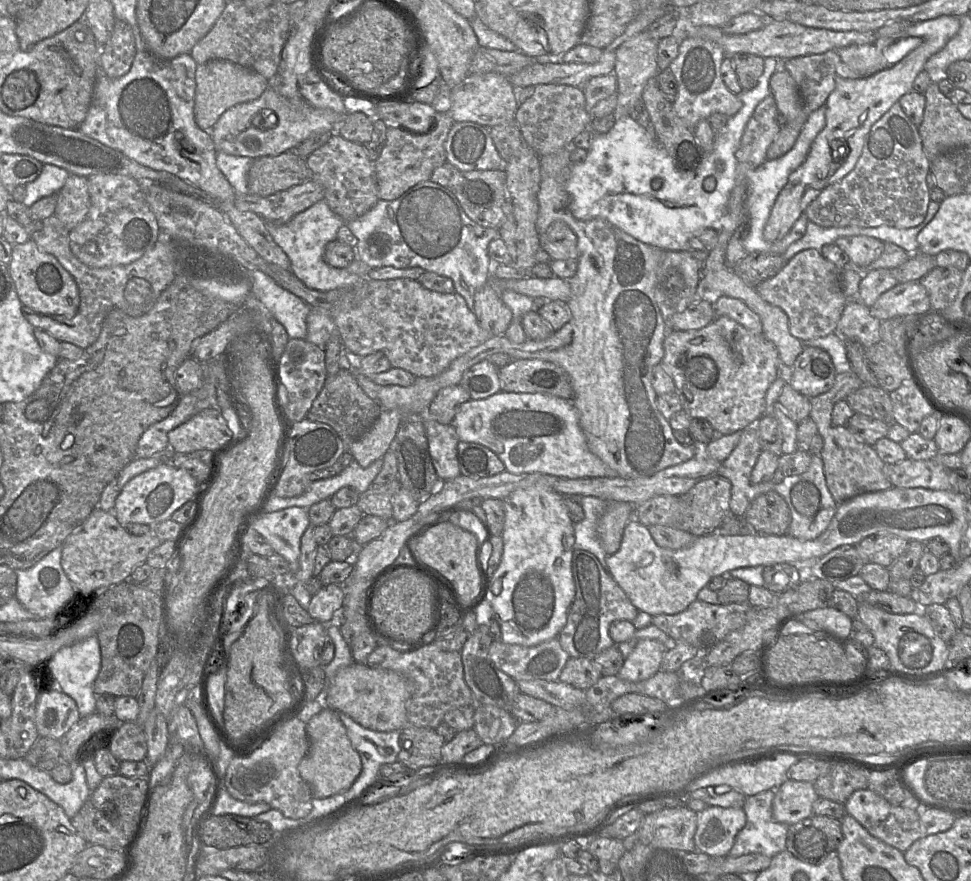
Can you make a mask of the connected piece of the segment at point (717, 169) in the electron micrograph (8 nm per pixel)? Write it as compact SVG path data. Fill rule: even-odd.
M768 57L764 59L764 71L757 85L737 96L743 103L742 108L735 115L728 118L724 128L715 135L713 149L703 152L703 159L695 171L681 171L677 169L667 152L652 139L646 130L630 117L623 117L615 121L613 127L605 134L592 134L591 144L587 150L586 159L578 164L572 164L567 192L570 197L569 210L572 215L582 221L602 218L629 234L636 240L668 251L682 251L688 249L691 237L702 233L706 229L741 232L743 247L746 253L769 252L783 255L789 246L801 239L805 233L809 219L804 212L794 223L790 231L780 240L768 242L764 239L764 228L770 217L776 199L792 172L806 159L810 147L826 124L825 105L808 115L808 118L796 140L794 146L786 154L776 159L765 160L756 169L738 175L738 151L746 125L755 108L770 94L770 80L775 72L781 68L779 59ZM713 177L716 181L715 189L707 192L703 188L706 178Z

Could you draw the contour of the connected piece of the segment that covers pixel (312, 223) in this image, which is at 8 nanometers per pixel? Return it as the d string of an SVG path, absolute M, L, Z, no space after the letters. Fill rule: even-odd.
M323 199L296 214L284 224L266 223L266 228L275 243L286 253L291 263L291 271L310 289L329 291L361 281L362 277L348 268L335 268L327 264L323 254L327 243L337 238L338 229L344 225Z

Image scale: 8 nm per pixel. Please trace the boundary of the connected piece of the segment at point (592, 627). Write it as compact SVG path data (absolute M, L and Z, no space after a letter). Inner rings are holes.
M586 550L573 551L572 575L575 597L568 611L567 622L557 638L570 657L593 660L603 650L615 644L609 633L610 625L618 620L632 622L639 610L592 553Z

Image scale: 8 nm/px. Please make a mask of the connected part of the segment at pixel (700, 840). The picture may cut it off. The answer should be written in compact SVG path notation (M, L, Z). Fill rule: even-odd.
M708 806L697 812L696 850L712 858L727 856L746 820L743 808Z

